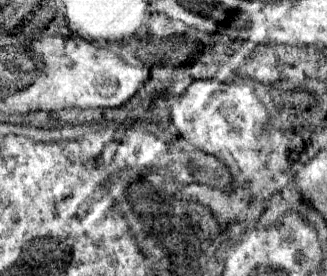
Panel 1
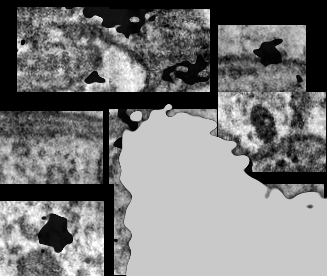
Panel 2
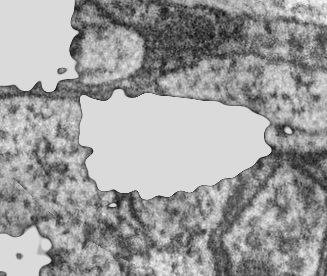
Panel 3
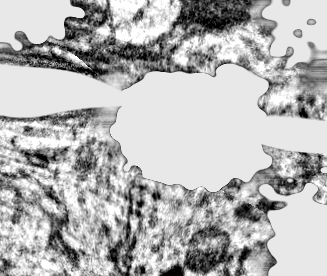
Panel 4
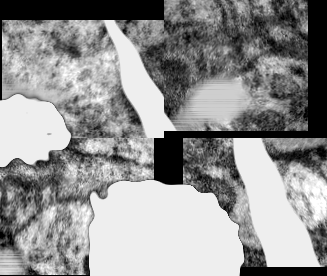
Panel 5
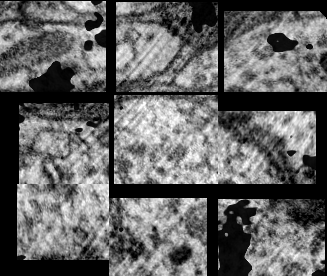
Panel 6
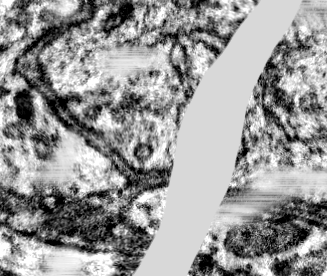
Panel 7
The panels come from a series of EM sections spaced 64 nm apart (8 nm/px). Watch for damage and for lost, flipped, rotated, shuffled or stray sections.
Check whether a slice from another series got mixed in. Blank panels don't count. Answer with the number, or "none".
none

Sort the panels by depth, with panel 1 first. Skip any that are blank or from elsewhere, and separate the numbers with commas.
1, 5, 2, 3, 7, 4, 6

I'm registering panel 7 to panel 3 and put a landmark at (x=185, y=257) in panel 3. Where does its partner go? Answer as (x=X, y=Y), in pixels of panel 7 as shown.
(x=126, y=0)

